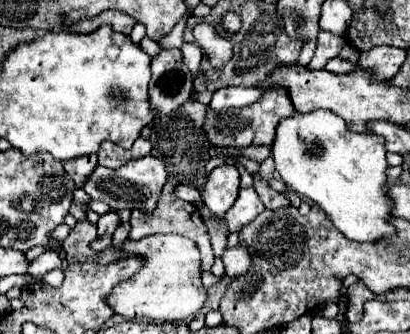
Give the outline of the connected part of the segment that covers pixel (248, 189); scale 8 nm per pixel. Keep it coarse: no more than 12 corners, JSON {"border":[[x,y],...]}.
{"border":[[239,165],[235,205],[225,213],[229,231],[251,223],[265,207],[253,189],[253,177]]}

